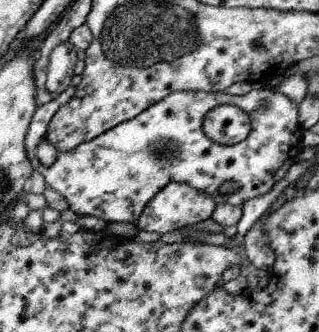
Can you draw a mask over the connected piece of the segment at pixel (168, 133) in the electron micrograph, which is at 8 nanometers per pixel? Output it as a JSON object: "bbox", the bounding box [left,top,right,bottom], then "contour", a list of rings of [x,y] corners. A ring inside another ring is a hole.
{"bbox":[25,77,303,224],"contour":[[[275,77],[266,81],[262,89],[253,89],[245,95],[225,94],[224,91],[179,91],[165,96],[163,100],[149,106],[147,110],[119,123],[107,132],[96,136],[89,142],[84,142],[65,154],[57,153],[57,160],[51,166],[43,166],[39,158],[35,156],[35,148],[46,140],[46,129],[50,118],[64,103],[75,97],[75,86],[69,85],[57,98],[43,106],[38,106],[32,116],[27,134],[25,136],[25,150],[27,158],[32,162],[34,170],[45,178],[46,186],[56,190],[68,202],[68,208],[78,217],[97,216],[107,223],[125,222],[125,224],[137,223],[145,205],[157,196],[160,190],[171,182],[187,184],[209,194],[215,204],[231,204],[231,206],[243,205],[250,198],[269,193],[273,186],[285,177],[287,170],[303,158],[303,145],[300,138],[299,111],[295,102],[291,102],[285,94],[279,92],[281,78]],[[217,105],[235,105],[243,109],[251,118],[251,132],[243,142],[234,145],[222,145],[213,142],[204,136],[202,129],[204,114]],[[225,182],[235,182],[239,188],[233,194],[221,194],[219,188]]]}

